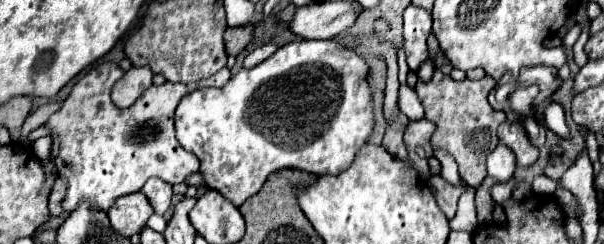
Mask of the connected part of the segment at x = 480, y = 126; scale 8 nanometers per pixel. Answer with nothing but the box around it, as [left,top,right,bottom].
[415,70,505,188]

